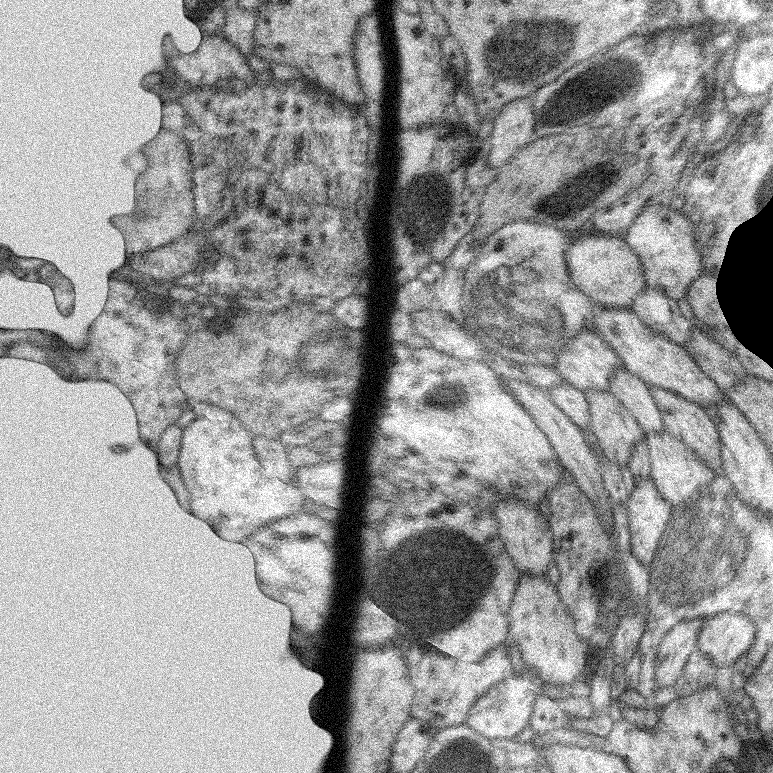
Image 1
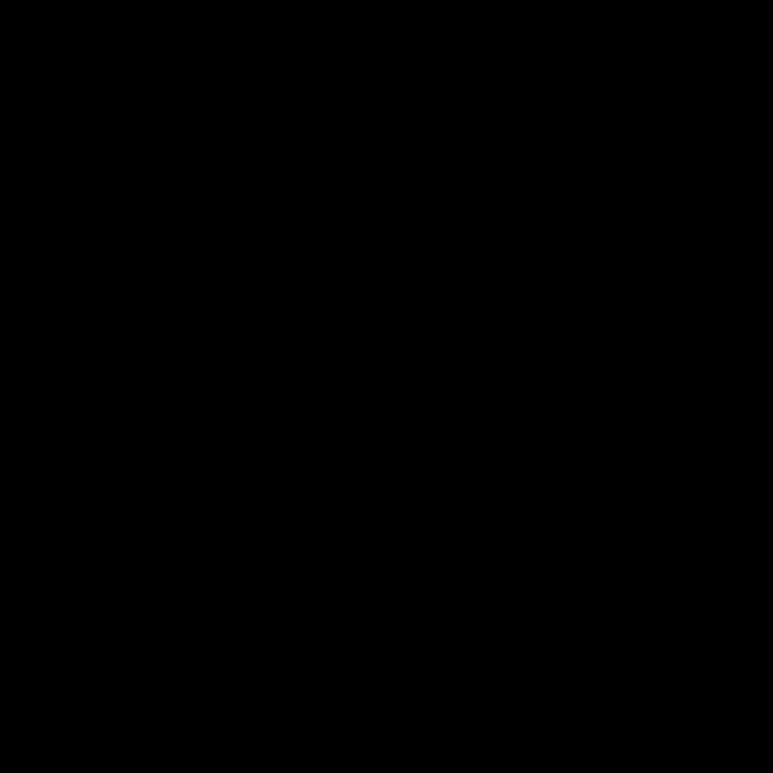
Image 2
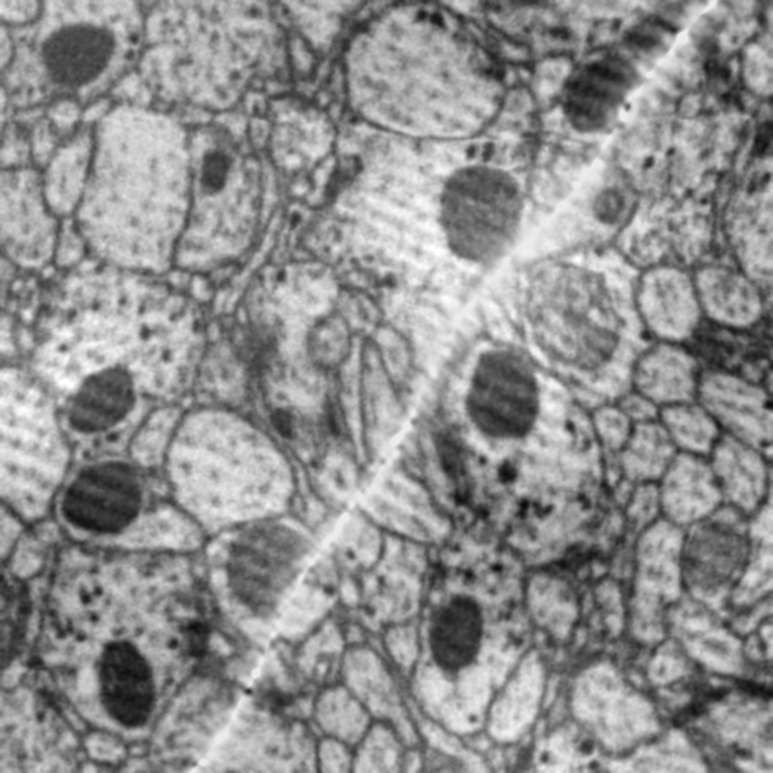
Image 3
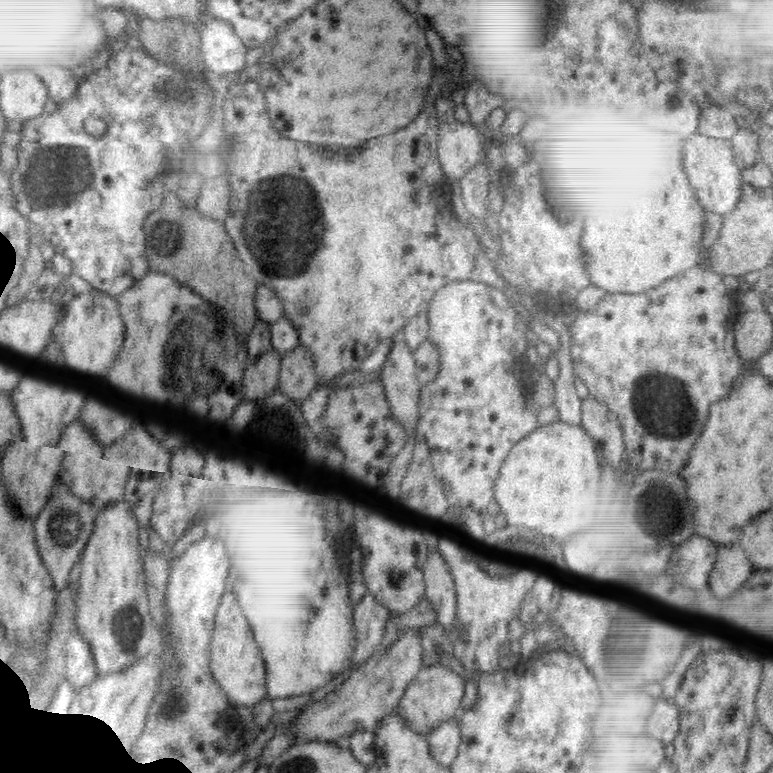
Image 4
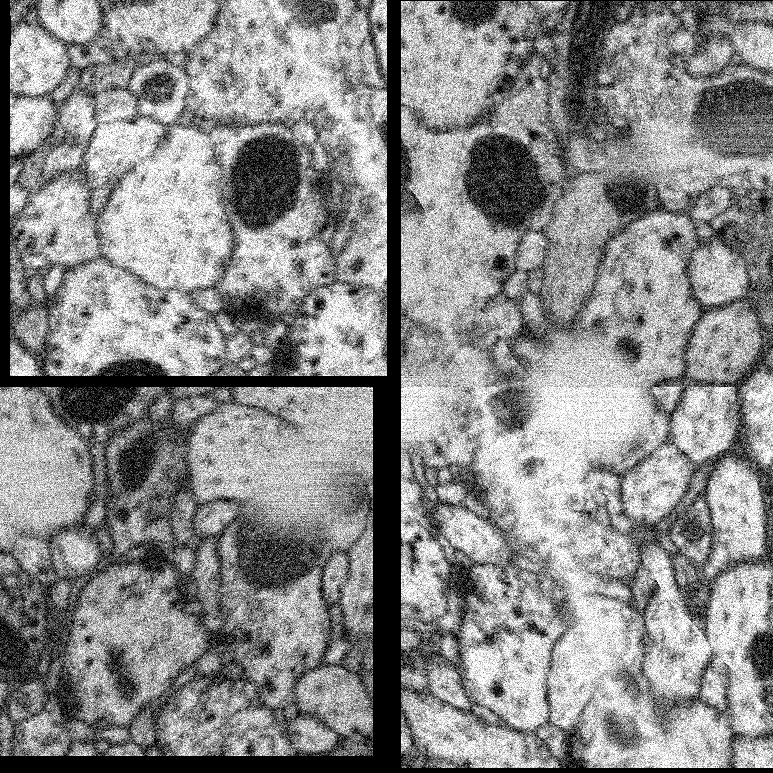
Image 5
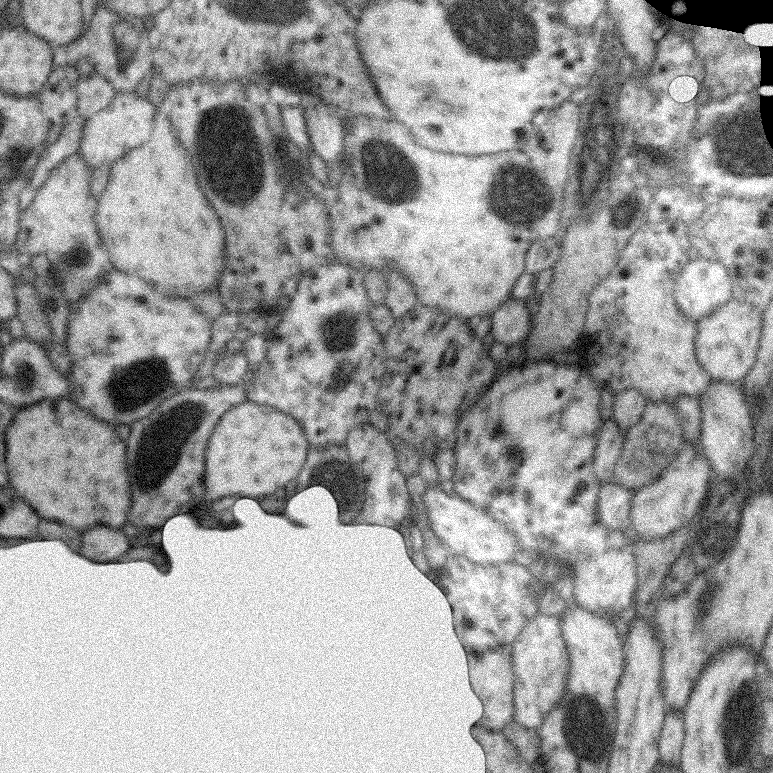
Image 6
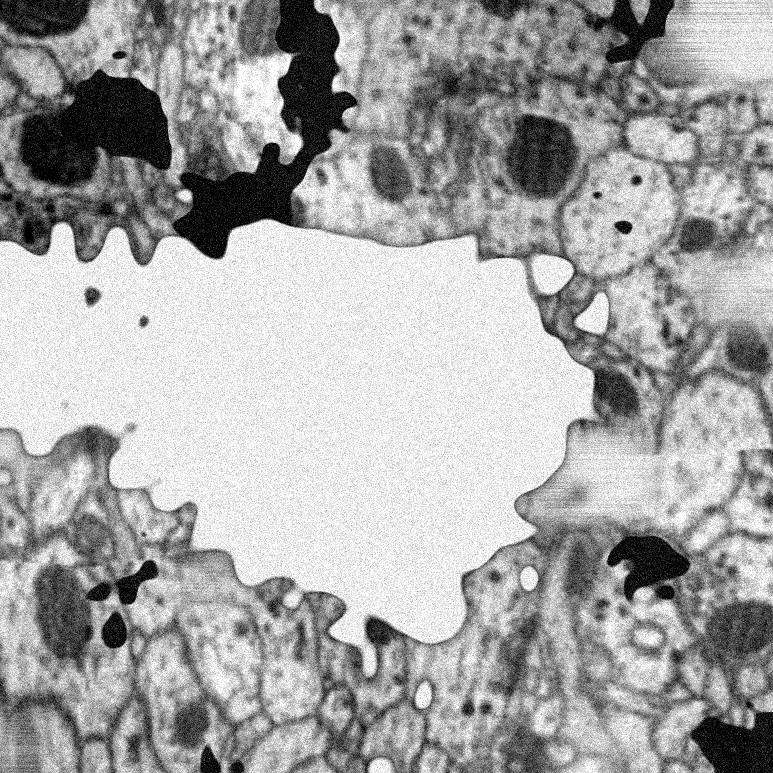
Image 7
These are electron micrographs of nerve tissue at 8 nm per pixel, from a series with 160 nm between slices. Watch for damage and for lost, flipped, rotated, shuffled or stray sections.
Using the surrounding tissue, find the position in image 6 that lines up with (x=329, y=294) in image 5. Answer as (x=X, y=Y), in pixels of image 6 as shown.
(x=314, y=277)

